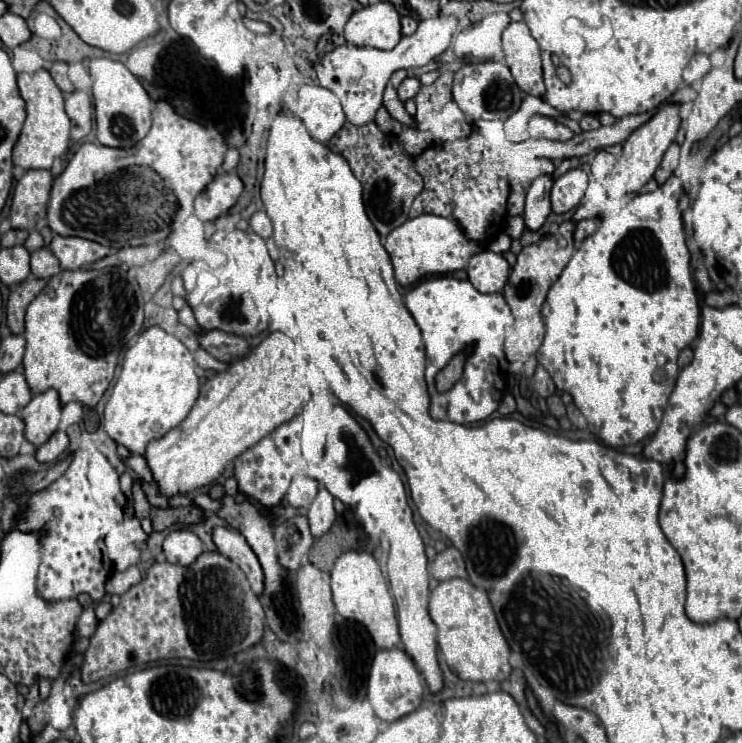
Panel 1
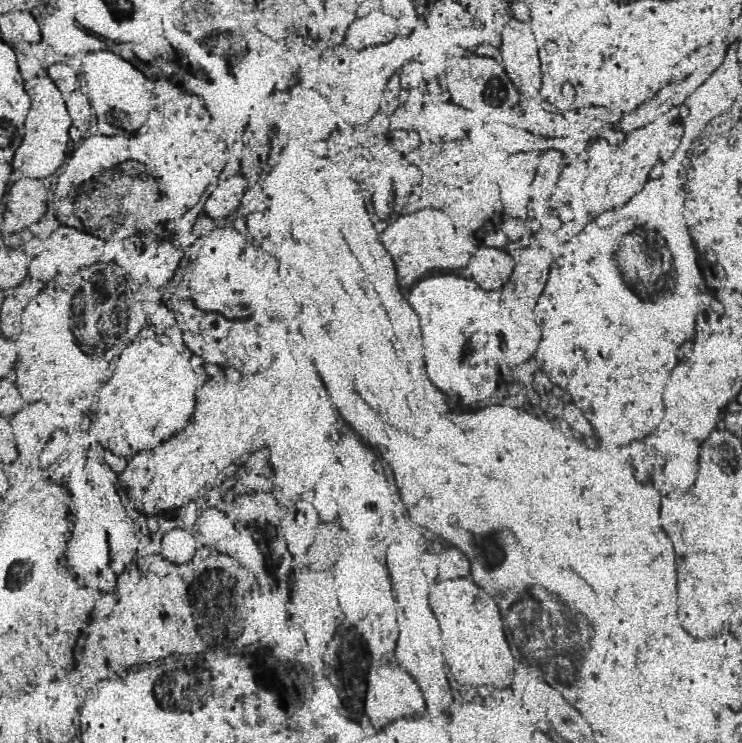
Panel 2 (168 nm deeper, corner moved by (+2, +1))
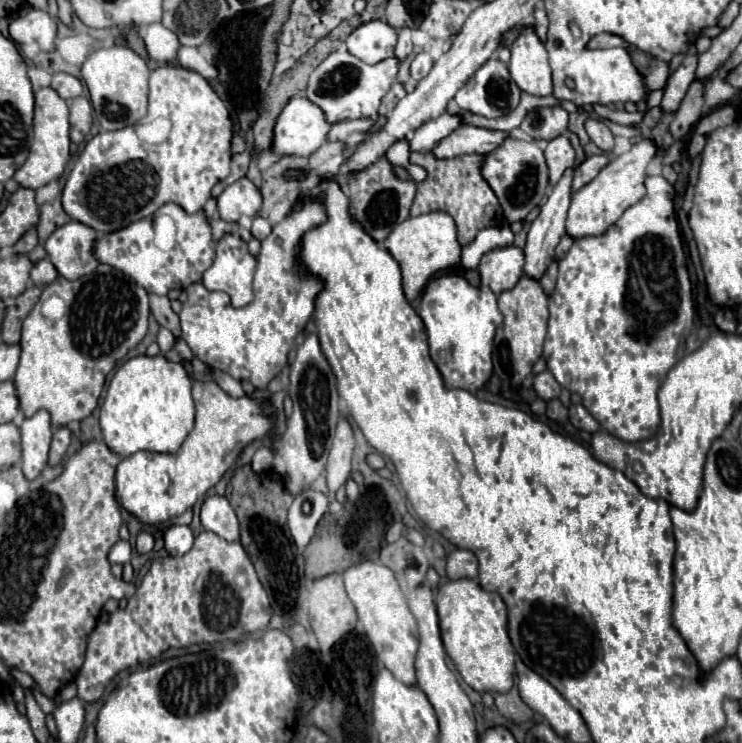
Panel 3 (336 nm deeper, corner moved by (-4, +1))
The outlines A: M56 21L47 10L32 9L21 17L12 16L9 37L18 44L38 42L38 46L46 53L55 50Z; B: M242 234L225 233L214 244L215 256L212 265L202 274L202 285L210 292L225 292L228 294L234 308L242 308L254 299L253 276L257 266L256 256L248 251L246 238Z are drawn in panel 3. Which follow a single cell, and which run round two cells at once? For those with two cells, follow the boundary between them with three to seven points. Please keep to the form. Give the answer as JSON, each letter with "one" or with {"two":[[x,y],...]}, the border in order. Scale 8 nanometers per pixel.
{"A":"one","B":"one"}

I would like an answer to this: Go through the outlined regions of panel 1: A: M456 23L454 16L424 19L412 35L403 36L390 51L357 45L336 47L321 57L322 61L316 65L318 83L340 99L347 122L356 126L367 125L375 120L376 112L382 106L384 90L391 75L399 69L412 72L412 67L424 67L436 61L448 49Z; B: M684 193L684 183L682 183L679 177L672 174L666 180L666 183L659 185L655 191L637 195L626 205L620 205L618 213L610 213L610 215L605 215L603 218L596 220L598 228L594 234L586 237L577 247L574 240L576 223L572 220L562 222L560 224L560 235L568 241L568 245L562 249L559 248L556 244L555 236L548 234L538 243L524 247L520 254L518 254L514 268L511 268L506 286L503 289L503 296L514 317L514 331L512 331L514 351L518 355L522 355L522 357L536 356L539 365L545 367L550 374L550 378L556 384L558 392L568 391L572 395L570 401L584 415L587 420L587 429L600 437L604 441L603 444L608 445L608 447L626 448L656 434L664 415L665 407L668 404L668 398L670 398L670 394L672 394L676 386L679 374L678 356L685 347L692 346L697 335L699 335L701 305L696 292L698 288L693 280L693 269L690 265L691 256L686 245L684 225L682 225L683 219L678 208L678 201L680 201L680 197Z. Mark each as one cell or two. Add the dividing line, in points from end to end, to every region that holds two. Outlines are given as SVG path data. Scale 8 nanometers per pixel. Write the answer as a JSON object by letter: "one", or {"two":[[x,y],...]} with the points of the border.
{"A":"one","B":{"two":[[576,247],[557,279],[547,290],[540,307],[544,335],[535,354]]}}

